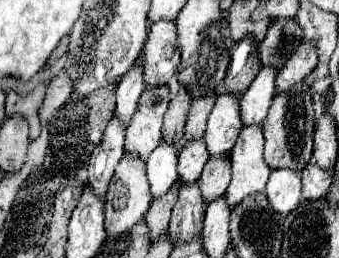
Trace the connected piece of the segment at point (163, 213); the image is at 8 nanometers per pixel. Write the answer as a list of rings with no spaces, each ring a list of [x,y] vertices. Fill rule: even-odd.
[[[175,184],[169,190],[169,194],[159,198],[159,202],[153,202],[149,212],[145,214],[145,222],[147,222],[149,232],[151,232],[151,242],[157,242],[161,238],[161,234],[167,232],[169,216],[171,216],[175,202],[177,202],[177,194],[179,194],[179,184]]]

